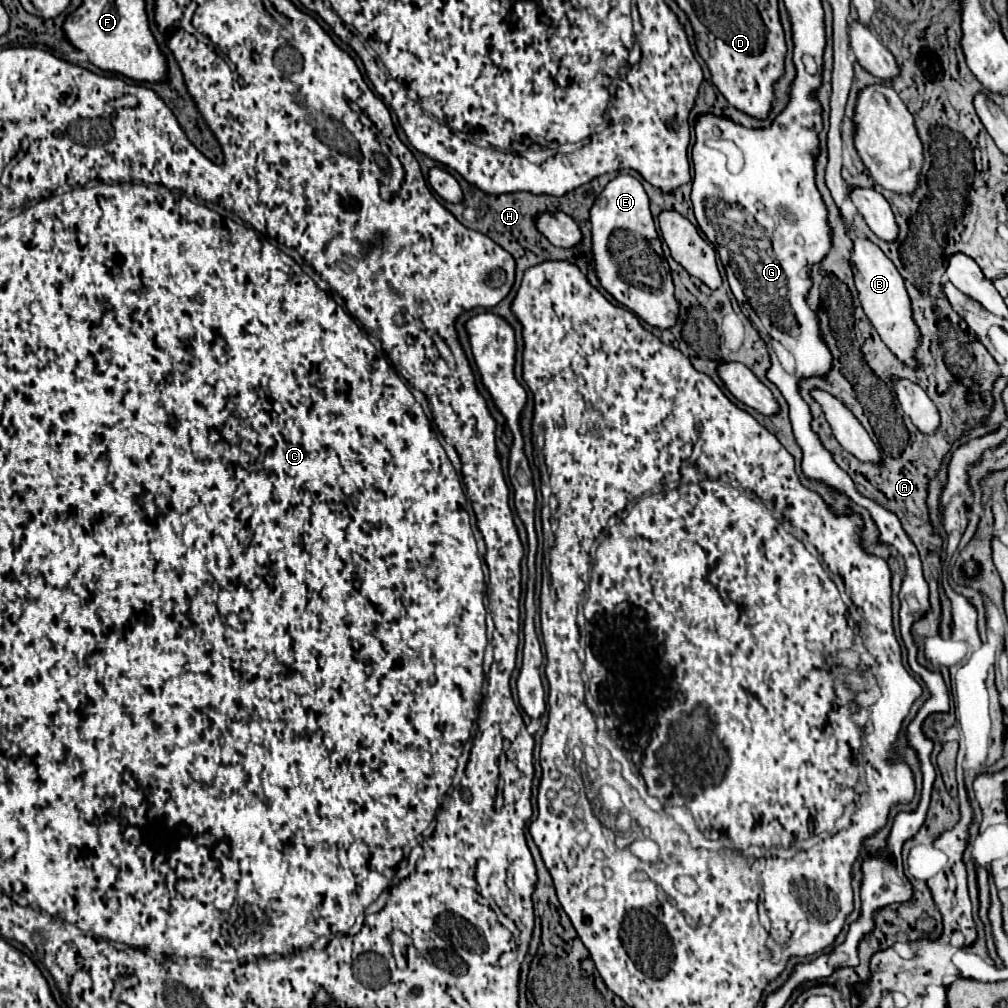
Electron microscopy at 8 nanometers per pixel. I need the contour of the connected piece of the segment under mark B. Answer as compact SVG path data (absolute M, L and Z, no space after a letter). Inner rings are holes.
M865 238L855 240L851 264L853 264L853 270L855 270L855 288L859 292L859 300L861 300L861 306L865 310L867 318L871 320L871 324L875 326L877 334L887 344L887 348L905 366L917 370L919 362L915 358L915 352L921 346L921 332L919 332L919 326L913 320L911 300L909 300L907 290L905 290L903 276L897 272L895 264L881 252L881 248L875 246L873 242L865 240Z

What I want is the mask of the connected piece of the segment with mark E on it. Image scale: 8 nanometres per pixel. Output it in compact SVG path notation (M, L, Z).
M619 174L595 200L589 220L593 224L595 270L601 286L643 322L657 326L659 330L673 328L679 318L679 304L657 226L649 210L649 196L641 182L629 174Z

